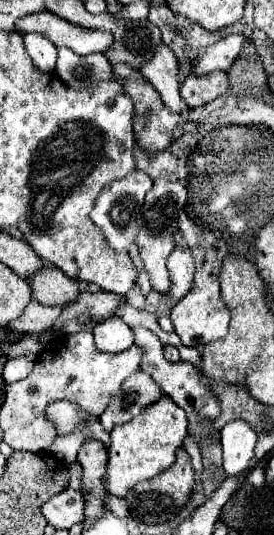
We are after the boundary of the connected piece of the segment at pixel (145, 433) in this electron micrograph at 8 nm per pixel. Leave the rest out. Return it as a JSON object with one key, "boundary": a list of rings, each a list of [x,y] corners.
{"boundary":[[[167,395],[159,403],[147,405],[137,417],[123,425],[115,425],[111,431],[109,445],[109,465],[105,473],[107,493],[123,499],[137,483],[155,477],[157,473],[169,469],[175,463],[175,451],[183,445],[187,437],[187,417]]]}

